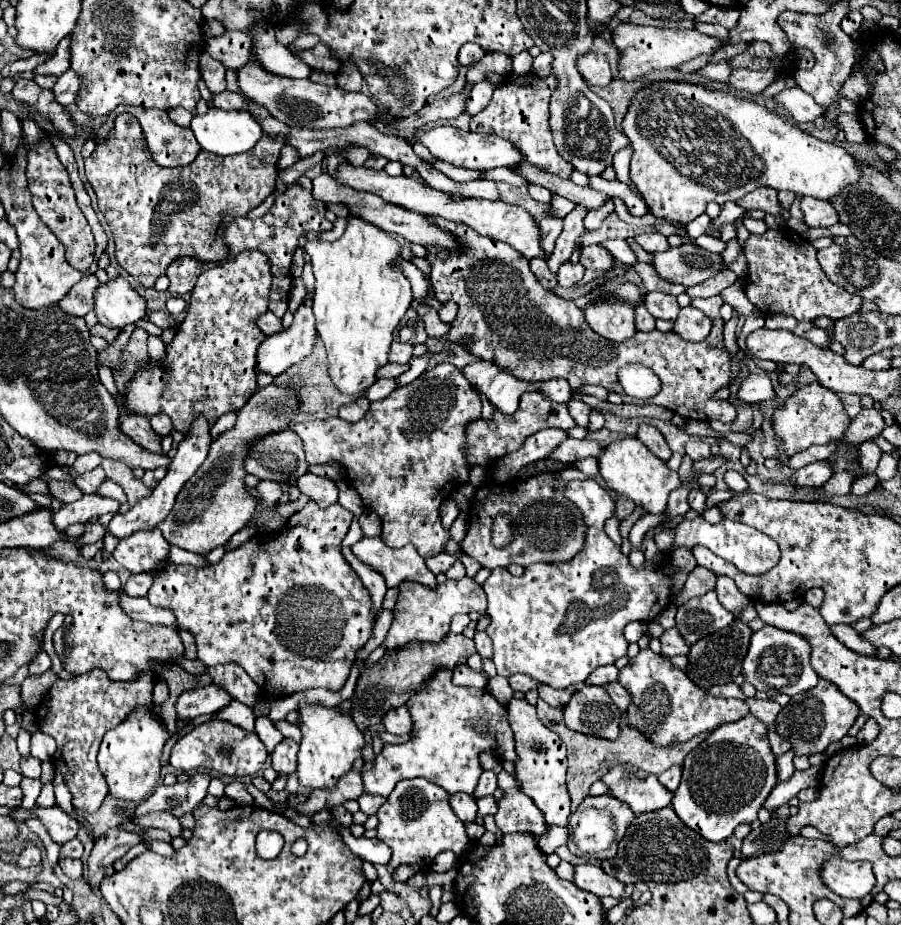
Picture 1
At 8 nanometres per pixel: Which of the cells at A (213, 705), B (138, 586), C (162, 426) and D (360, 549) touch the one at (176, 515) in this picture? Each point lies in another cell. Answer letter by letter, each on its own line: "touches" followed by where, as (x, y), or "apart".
A: apart
B: apart
C: apart
D: apart

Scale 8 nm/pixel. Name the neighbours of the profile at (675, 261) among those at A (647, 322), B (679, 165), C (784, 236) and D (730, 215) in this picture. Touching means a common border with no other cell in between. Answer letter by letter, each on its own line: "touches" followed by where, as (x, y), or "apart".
A: apart
B: apart
C: apart
D: apart

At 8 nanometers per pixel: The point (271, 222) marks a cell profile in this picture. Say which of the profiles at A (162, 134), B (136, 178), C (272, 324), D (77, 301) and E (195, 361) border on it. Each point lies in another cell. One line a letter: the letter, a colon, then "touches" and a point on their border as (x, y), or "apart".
A: apart
B: touches (225, 229)
C: touches (275, 314)
D: apart
E: touches (254, 249)

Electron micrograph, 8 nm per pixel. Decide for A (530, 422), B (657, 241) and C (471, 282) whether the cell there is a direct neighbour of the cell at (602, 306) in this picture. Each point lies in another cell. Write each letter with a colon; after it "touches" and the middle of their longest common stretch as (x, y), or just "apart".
A: apart
B: apart
C: touches (602, 335)

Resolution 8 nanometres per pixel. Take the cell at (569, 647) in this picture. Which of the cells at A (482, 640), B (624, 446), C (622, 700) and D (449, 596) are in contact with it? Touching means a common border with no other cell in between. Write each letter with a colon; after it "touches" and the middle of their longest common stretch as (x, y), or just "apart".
A: touches (492, 643)
B: touches (609, 490)
C: apart
D: touches (486, 598)

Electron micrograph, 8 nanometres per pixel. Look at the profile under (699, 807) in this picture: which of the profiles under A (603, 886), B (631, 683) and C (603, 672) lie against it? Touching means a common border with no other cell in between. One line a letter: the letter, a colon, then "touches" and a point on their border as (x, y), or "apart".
A: apart
B: touches (730, 722)
C: apart

